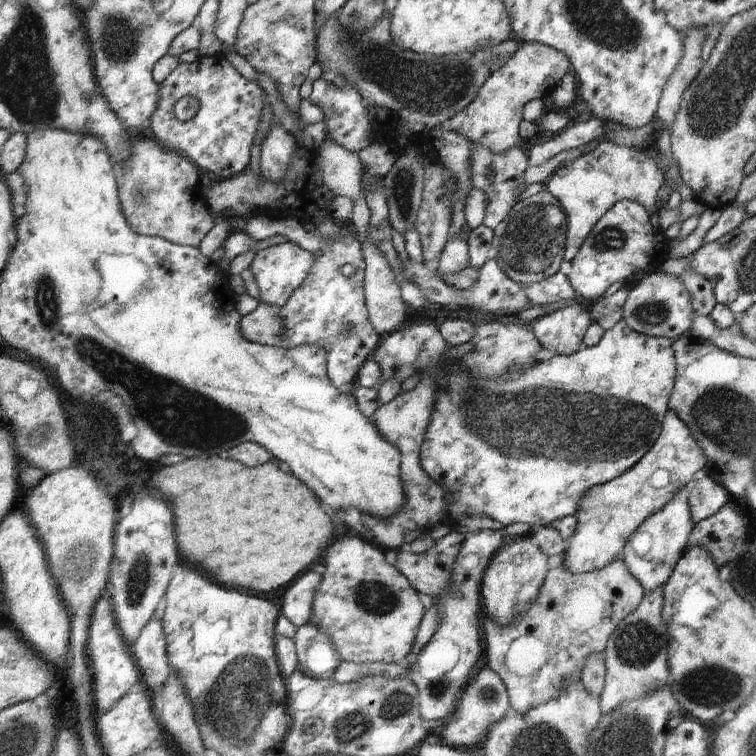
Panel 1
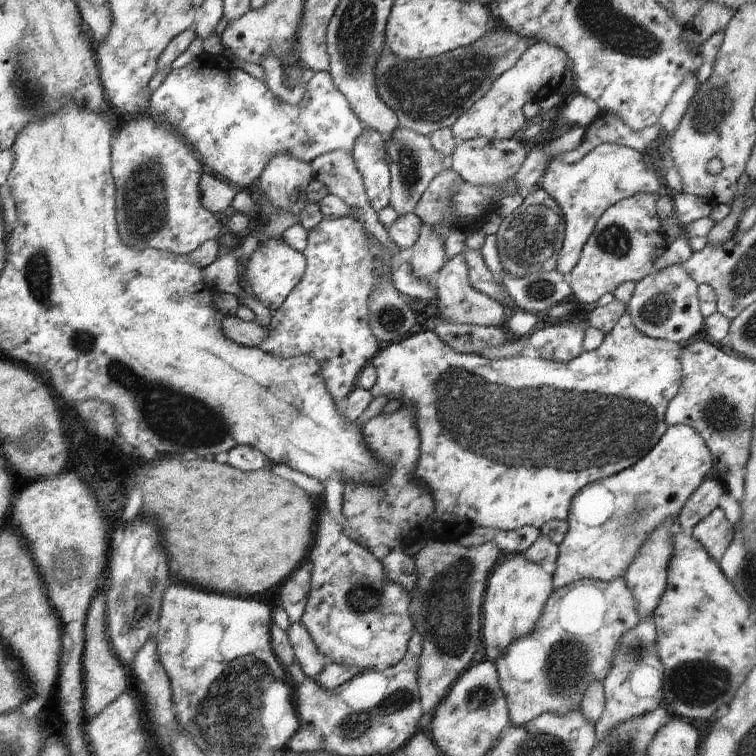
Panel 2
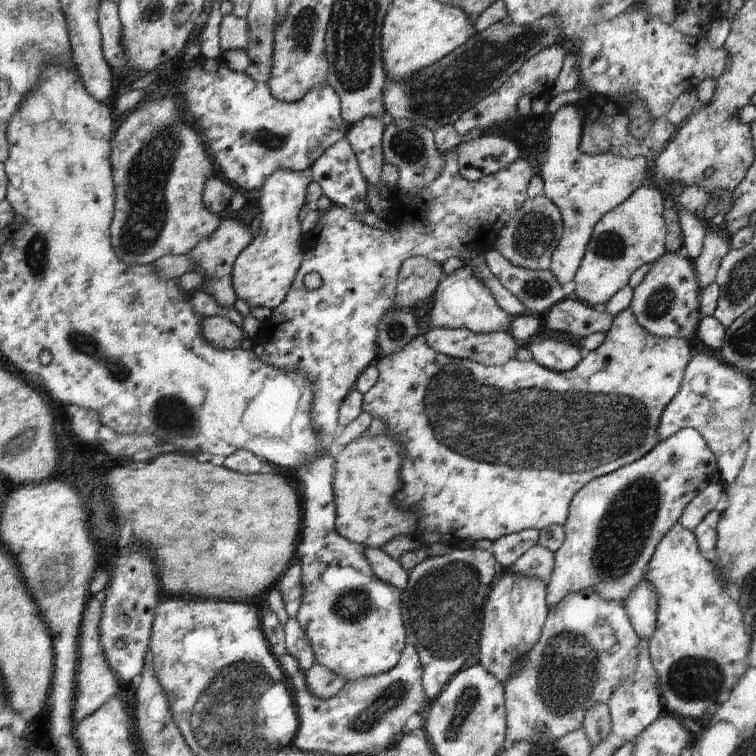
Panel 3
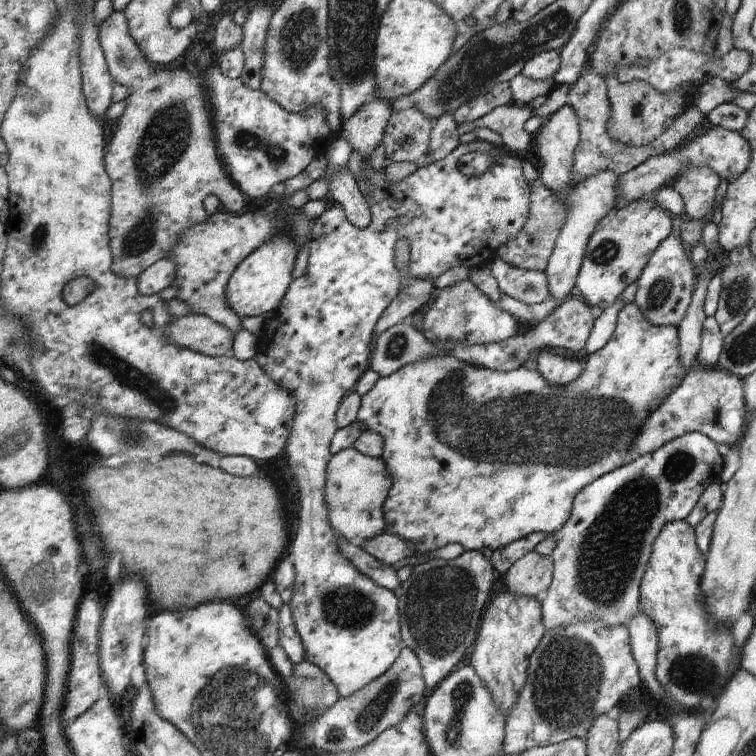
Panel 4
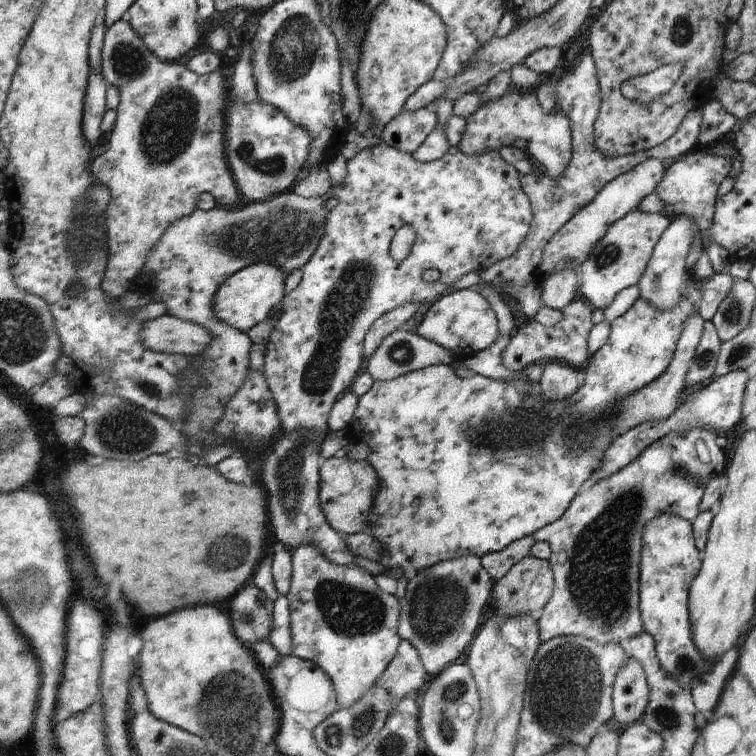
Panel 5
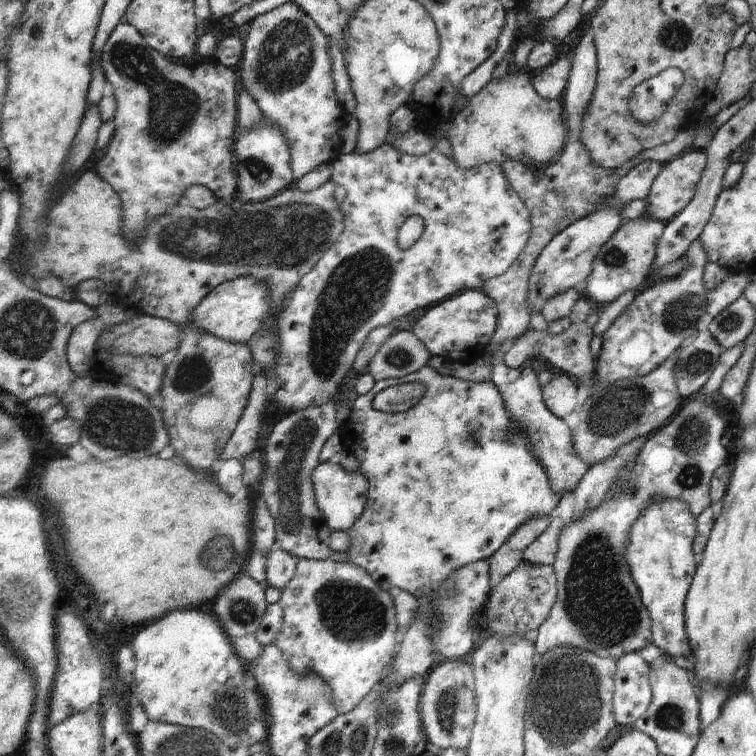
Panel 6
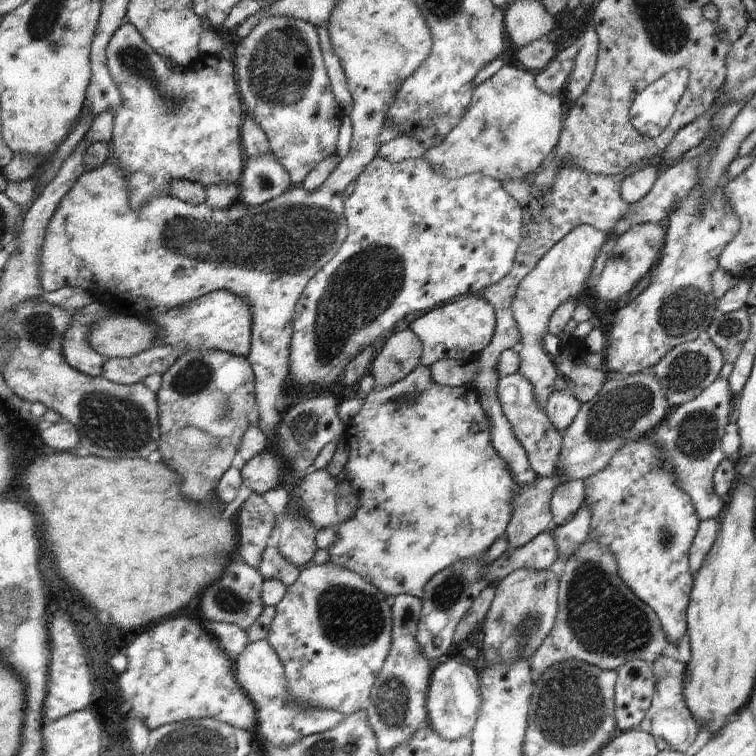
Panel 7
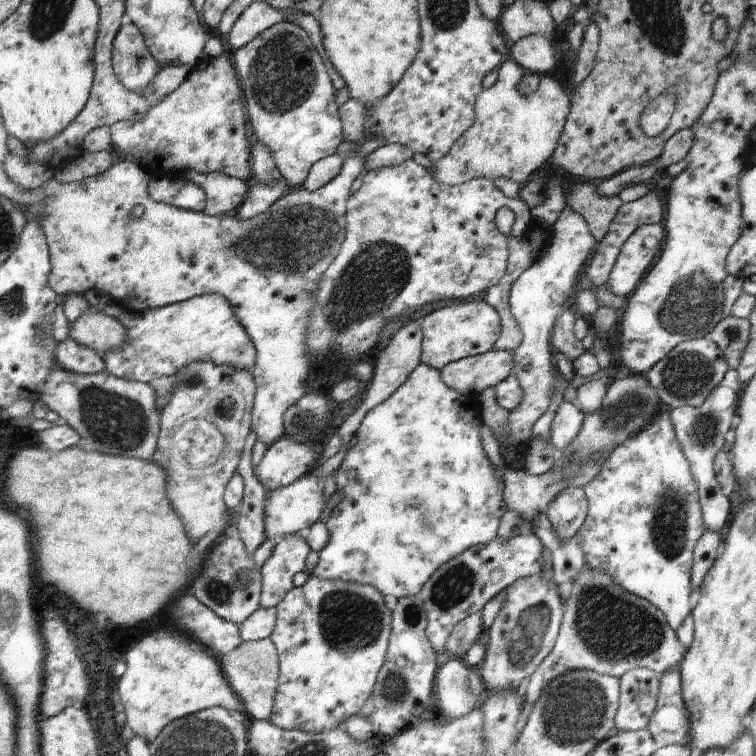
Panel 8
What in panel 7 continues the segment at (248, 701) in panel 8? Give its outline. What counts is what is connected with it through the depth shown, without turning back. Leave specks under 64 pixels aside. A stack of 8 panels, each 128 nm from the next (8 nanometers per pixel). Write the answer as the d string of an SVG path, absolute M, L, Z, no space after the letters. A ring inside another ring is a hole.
M266 639L249 643L244 652L233 659L236 682L250 698L252 706L256 708L256 737L258 739L264 738L272 746L286 750L294 742L302 740L304 736L336 728L346 718L346 715L335 710L324 710L324 708L314 708L314 706L304 708L304 706L288 704L284 667Z

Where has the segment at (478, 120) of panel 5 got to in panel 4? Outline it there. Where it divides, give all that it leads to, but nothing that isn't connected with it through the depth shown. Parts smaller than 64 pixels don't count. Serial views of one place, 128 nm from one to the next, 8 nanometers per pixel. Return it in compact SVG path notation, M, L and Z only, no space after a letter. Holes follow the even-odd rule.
M562 106L557 110L549 119L548 123L542 128L540 128L536 134L533 134L532 145L536 154L539 156L540 161L542 161L542 173L540 176L541 182L548 188L552 190L554 194L560 194L564 196L564 204L568 208L568 214L566 214L566 224L560 232L560 236L556 239L554 250L550 255L546 270L546 278L548 278L548 290L550 291L550 298L558 300L558 302L564 302L564 299L568 298L568 294L576 286L575 282L582 264L582 259L584 258L584 253L586 252L586 245L592 236L592 233L598 227L598 224L605 220L617 207L618 202L618 174L616 172L610 172L610 170L604 170L596 176L588 176L586 180L581 180L576 184L572 180L572 176L575 173L580 175L580 172L573 170L575 148L578 146L580 136L579 120L576 116L576 112L570 108L570 106Z

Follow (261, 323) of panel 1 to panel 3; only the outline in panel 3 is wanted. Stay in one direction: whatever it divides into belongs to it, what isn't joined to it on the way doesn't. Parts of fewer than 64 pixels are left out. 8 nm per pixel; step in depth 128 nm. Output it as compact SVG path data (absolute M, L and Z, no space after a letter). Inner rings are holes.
M223 316L204 317L200 326L202 338L220 350L240 349L248 341L242 328Z

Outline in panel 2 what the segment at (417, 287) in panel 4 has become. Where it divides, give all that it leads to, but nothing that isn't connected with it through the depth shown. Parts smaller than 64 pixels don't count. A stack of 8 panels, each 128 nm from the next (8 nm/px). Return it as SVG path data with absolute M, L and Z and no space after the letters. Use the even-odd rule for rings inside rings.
M422 224L417 241L407 253L408 264L416 278L430 283L432 276L444 266L447 261L444 241L434 225Z

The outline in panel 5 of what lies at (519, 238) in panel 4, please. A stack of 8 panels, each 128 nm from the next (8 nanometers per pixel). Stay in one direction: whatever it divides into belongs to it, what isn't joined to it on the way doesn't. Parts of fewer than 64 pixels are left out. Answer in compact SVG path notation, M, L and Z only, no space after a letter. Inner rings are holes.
M582 49L556 84L556 111L563 112L571 122L573 156L570 158L564 174L558 178L550 178L544 174L538 174L538 178L536 178L536 174L518 172L520 186L531 204L533 219L530 230L528 230L524 242L518 246L512 256L505 258L502 262L492 264L488 270L479 273L480 283L489 284L492 288L496 288L498 294L502 294L506 298L512 316L520 315L520 304L506 292L504 286L526 286L526 284L530 284L534 280L535 270L542 262L543 250L546 244L550 242L550 238L582 208L588 206L606 184L612 182L617 176L636 168L645 160L658 159L669 164L674 158L684 156L684 154L699 148L698 135L702 124L703 107L690 110L676 134L650 150L636 152L636 154L629 154L628 156L618 156L618 158L608 158L608 156L600 154L600 150L596 150L594 144L594 121L600 110L600 98L596 65L588 49Z

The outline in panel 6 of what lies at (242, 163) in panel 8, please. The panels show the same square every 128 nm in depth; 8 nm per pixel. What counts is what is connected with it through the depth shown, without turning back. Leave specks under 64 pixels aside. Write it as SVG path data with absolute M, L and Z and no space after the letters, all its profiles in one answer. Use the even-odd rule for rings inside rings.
M125 20L108 37L100 55L109 91L115 97L114 130L106 154L94 166L96 174L116 190L122 204L124 234L128 242L140 242L142 230L152 218L165 216L170 206L182 199L184 188L202 185L209 188L220 201L230 203L237 197L234 142L237 126L238 73L214 58L196 66L176 64L146 44L144 37Z

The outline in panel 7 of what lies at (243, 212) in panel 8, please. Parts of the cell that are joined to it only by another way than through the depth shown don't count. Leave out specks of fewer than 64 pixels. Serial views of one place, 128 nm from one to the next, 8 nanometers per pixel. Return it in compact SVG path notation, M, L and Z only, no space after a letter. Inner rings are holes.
M272 151L258 158L245 156L239 199L248 206L258 206L278 198L293 186L288 172Z

